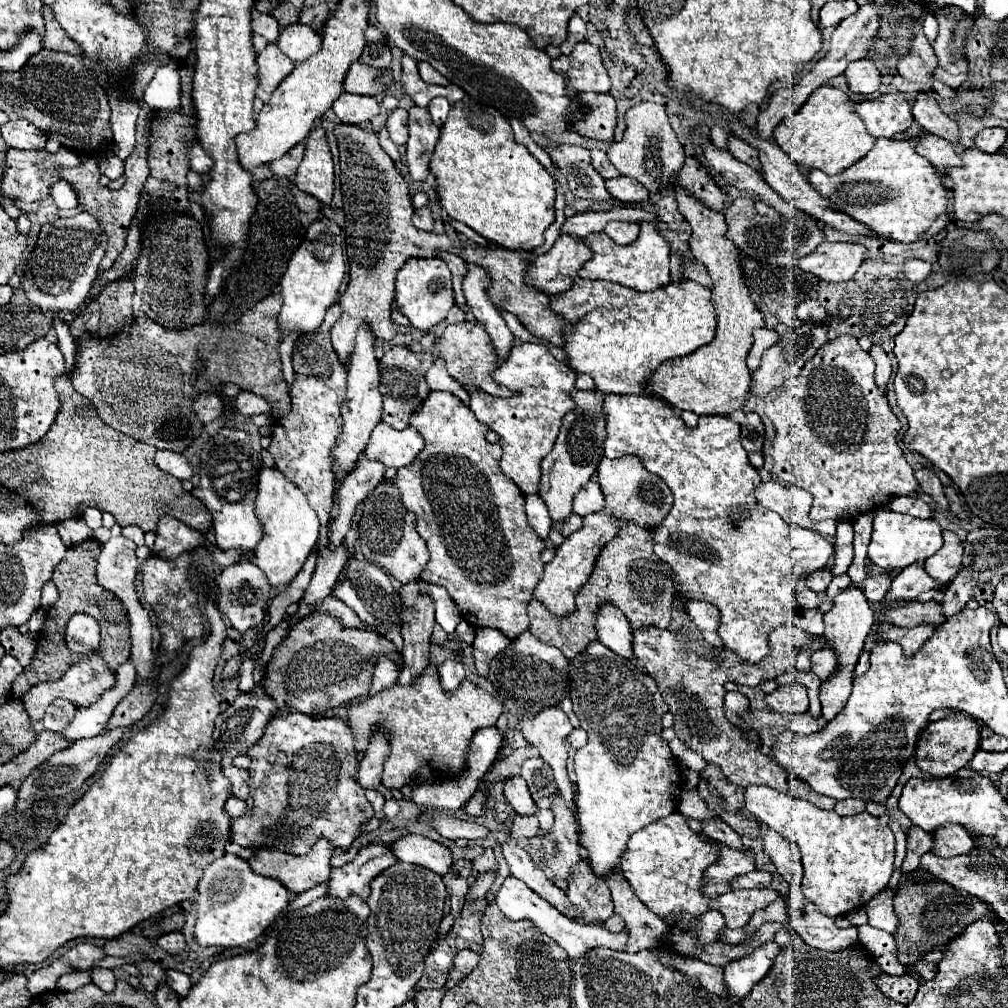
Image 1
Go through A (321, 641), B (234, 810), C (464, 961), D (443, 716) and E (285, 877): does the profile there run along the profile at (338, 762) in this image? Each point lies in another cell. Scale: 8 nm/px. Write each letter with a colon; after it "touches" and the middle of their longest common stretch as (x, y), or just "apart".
A: touches (302, 713)
B: touches (242, 812)
C: apart
D: touches (352, 736)
E: touches (302, 854)

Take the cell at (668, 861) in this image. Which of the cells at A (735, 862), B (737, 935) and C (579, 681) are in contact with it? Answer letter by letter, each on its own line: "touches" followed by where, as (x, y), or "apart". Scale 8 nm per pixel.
A: touches (705, 869)
B: touches (732, 928)
C: touches (638, 830)

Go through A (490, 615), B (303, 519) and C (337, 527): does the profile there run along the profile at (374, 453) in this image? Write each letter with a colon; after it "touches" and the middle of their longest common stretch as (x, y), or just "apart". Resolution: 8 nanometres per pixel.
A: touches (419, 451)
B: apart
C: touches (375, 461)

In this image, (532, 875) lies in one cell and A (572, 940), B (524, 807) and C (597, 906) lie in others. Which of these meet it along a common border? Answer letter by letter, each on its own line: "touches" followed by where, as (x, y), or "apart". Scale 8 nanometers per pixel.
A: touches (543, 898)
B: apart
C: touches (574, 904)

